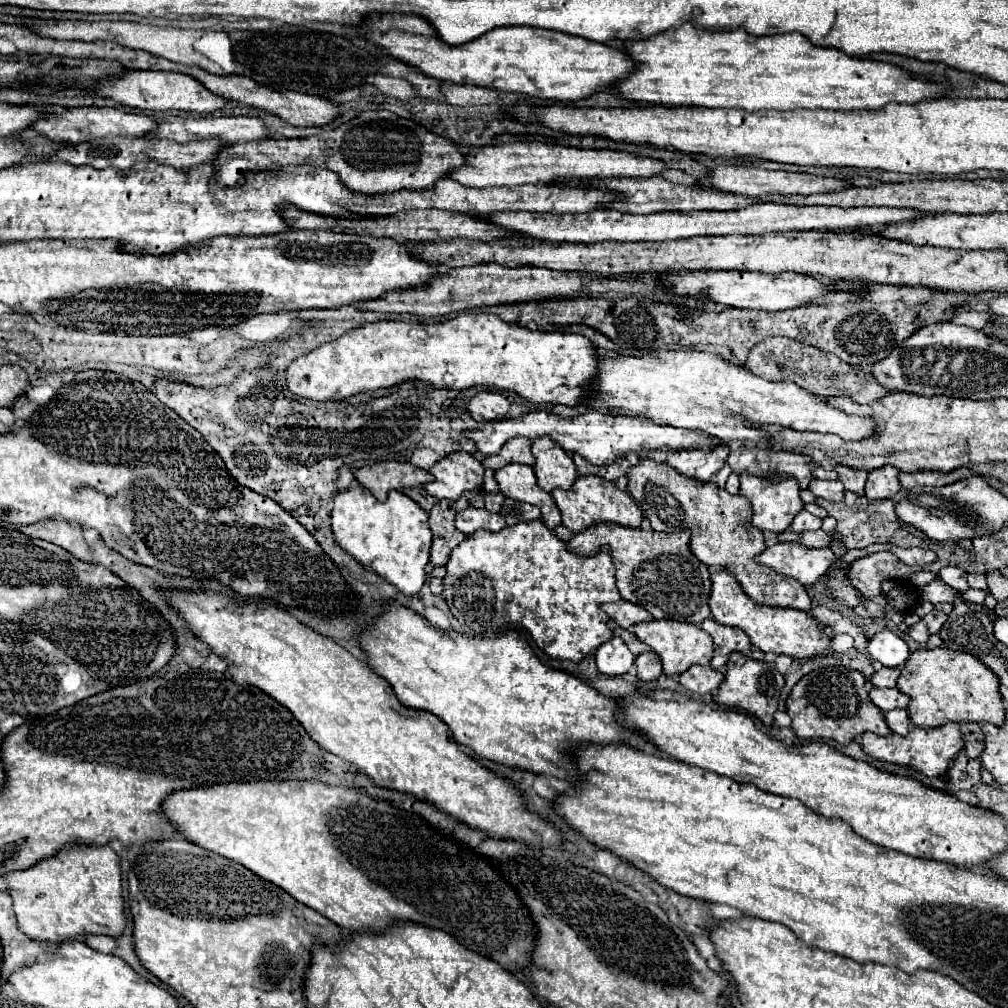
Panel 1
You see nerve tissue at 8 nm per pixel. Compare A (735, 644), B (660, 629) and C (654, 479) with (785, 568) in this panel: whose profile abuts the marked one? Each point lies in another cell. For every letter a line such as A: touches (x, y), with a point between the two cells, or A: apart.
A: apart
B: apart
C: touches (777, 571)

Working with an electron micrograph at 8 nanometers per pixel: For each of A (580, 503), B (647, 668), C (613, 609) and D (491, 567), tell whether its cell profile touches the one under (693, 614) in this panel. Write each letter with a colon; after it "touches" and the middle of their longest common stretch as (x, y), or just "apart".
A: touches (607, 523)
B: apart
C: touches (639, 605)
D: touches (596, 555)

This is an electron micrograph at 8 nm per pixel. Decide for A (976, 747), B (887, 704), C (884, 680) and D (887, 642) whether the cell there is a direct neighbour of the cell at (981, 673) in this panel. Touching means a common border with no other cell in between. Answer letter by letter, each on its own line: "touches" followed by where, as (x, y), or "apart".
A: touches (970, 722)
B: touches (906, 694)
C: touches (898, 677)
D: touches (906, 659)

